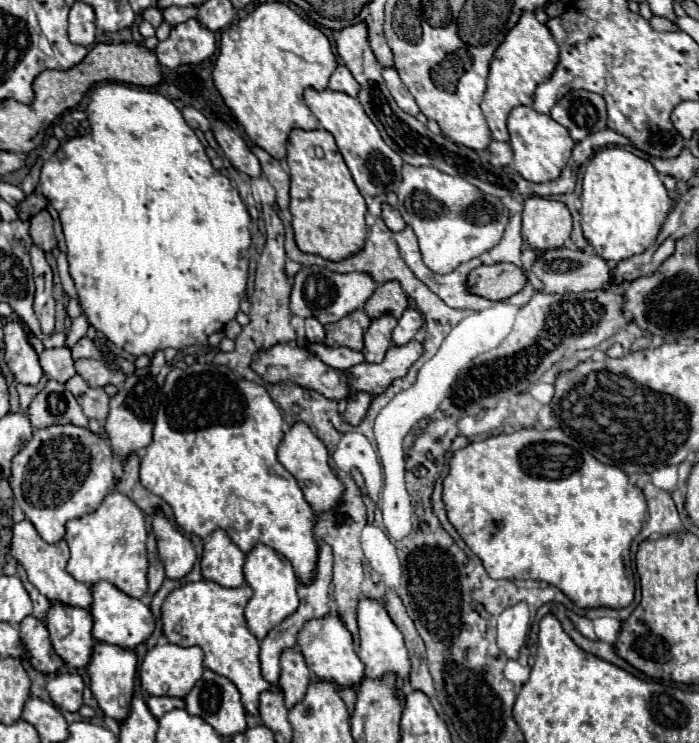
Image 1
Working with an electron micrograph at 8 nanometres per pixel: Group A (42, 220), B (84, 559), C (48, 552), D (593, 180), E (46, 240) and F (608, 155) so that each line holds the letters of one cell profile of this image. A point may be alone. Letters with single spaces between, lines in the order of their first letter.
A E
B
C
D F

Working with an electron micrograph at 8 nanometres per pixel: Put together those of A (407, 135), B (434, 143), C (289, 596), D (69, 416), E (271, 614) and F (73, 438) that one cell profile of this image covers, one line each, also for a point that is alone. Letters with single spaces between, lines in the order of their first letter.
A B
C E
D
F

